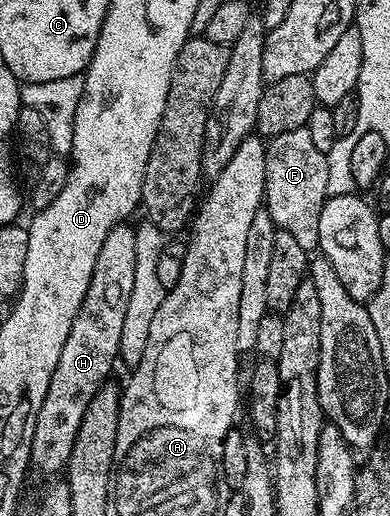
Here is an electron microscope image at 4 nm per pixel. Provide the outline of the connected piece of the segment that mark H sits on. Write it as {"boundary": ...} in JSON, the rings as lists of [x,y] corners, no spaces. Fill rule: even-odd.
{"boundary":[[[120,224],[105,236],[105,244],[101,244],[101,252],[97,252],[97,264],[93,264],[93,276],[89,276],[89,288],[85,292],[85,300],[81,300],[81,308],[77,308],[77,316],[73,316],[73,328],[65,340],[65,348],[61,348],[61,356],[57,359],[57,368],[53,368],[53,380],[49,380],[49,392],[45,392],[45,404],[41,404],[41,412],[37,412],[37,428],[31,445],[31,466],[43,474],[55,474],[64,469],[73,452],[73,442],[77,440],[77,430],[81,428],[81,420],[89,402],[112,377],[111,365],[116,365],[121,344],[121,328],[125,324],[125,312],[129,309],[129,295],[133,293],[133,272],[141,268],[139,262],[139,238],[131,224]]]}

